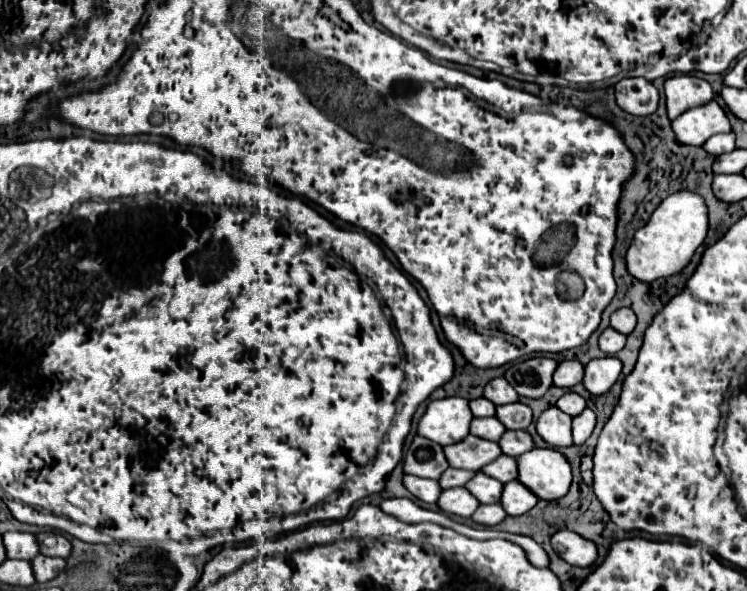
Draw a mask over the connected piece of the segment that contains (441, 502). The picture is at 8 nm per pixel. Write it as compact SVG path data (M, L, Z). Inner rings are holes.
M466 487L446 489L446 491L442 491L442 495L438 499L438 507L444 513L458 515L458 517L470 517L478 509L478 505L480 505L480 501L474 495L470 495L470 491Z

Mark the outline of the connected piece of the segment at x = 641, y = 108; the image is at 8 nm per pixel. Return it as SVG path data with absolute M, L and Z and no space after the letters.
M628 77L616 83L616 103L632 115L650 115L658 107L660 93L644 77Z

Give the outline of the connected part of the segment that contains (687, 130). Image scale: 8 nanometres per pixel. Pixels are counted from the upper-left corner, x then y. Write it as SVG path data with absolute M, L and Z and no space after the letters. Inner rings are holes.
M712 99L702 107L692 107L674 119L672 129L676 139L684 145L702 145L716 133L728 133L730 121L724 109Z

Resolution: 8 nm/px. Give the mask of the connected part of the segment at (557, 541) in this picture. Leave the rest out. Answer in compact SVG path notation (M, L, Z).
M558 531L552 537L552 547L566 563L576 567L590 567L598 559L596 543L572 531Z

